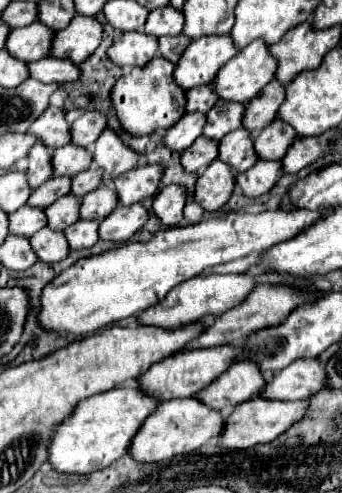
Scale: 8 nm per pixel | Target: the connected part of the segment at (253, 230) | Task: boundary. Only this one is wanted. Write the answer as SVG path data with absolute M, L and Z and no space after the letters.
M263 210L259 214L229 214L229 216L219 216L219 218L205 218L193 226L163 228L157 234L153 234L153 238L147 242L127 242L113 250L101 252L97 256L77 260L71 268L63 270L55 280L51 280L43 288L41 310L37 316L39 326L57 336L71 334L73 338L83 338L119 320L141 314L143 310L161 302L171 288L175 288L177 284L189 278L199 276L205 268L243 258L251 252L263 252L265 248L271 248L273 244L293 238L297 232L301 232L315 220L319 220L319 214L309 212L309 210Z

